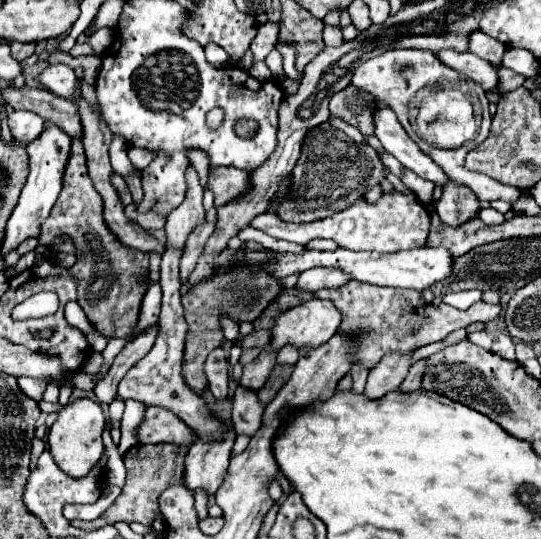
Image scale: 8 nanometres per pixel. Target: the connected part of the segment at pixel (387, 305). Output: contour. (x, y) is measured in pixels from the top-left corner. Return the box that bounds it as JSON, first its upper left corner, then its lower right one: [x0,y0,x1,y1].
[315,281,501,369]

